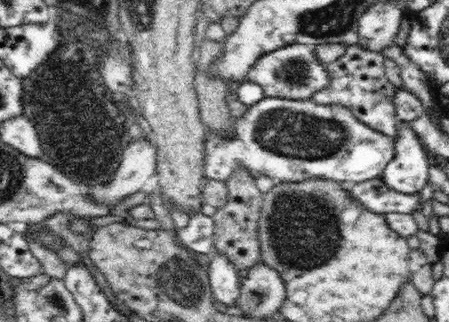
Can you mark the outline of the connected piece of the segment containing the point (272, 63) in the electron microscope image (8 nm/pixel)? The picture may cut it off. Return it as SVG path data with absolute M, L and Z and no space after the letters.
M291 44L263 54L248 71L244 81L258 84L266 97L284 99L313 99L316 92L328 88L330 77L311 45Z

